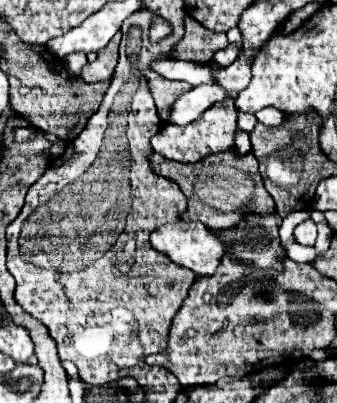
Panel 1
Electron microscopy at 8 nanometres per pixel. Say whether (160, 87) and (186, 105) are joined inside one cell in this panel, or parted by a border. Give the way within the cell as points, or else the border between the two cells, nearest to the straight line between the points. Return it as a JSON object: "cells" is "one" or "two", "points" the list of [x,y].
{"cells":"two","points":[[169,124],[170,113],[172,112],[172,105],[174,105],[178,97],[181,97],[184,93],[191,91],[193,89],[193,86]]}

